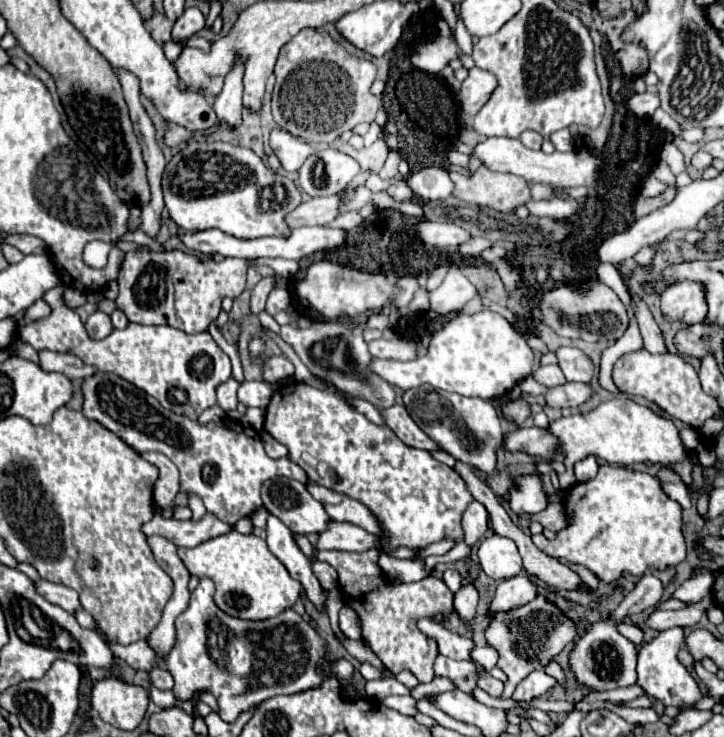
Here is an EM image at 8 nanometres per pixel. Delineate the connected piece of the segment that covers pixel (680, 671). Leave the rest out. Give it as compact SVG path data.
M667 629L659 637L655 637L651 643L645 643L639 649L639 663L637 663L637 673L639 673L639 685L647 691L647 695L663 701L665 705L685 705L691 707L697 699L701 699L701 691L689 671L679 663L677 651L683 645L683 629Z

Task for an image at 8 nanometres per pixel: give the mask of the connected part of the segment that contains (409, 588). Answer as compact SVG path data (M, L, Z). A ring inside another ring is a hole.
M367 549L363 553L319 551L317 559L329 563L339 573L343 601L359 615L363 625L363 639L373 649L373 653L385 663L385 667L393 675L401 673L403 669L409 669L420 683L427 683L427 677L435 677L433 663L439 651L437 641L423 635L417 627L417 621L447 621L455 613L453 593L441 579L433 575L417 583L389 583L377 563L379 555L379 549Z

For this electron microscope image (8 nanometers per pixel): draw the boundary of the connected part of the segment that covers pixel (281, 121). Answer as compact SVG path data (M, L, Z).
M313 27L299 31L281 49L275 75L273 119L281 129L303 137L307 143L333 143L355 125L371 123L381 109L381 99L369 91L377 67L367 59L349 55L329 33Z

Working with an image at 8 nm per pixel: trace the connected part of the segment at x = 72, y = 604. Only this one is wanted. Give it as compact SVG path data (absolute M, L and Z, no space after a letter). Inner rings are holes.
M39 579L39 581L33 581L37 593L41 597L45 597L47 601L51 601L53 605L59 605L63 609L67 609L69 613L81 609L79 605L79 595L73 591L73 589L67 589L63 585L57 585L57 583L51 583L51 581L45 581L45 579Z

